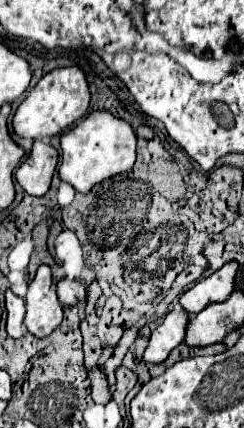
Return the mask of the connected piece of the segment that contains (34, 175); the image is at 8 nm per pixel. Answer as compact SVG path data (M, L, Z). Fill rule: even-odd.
M36 141L28 159L16 169L16 181L28 195L42 197L50 189L56 165L58 165L58 151L52 145Z

